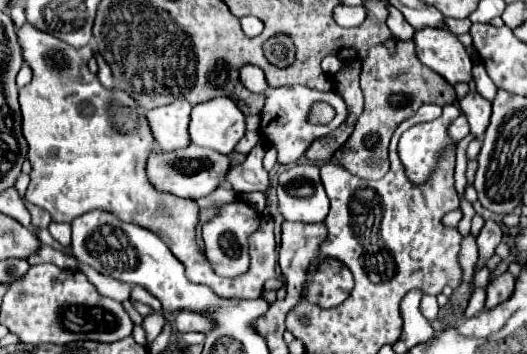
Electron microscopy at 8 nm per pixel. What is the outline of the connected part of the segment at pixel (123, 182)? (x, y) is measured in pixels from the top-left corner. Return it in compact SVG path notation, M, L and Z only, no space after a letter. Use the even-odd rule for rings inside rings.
M23 24L23 26L17 30L17 38L19 38L21 50L23 50L23 60L25 60L25 62L29 64L29 68L33 70L33 80L31 80L25 88L19 88L19 104L21 104L21 114L23 114L23 134L25 134L25 140L27 140L27 144L29 144L29 162L31 162L31 168L33 168L33 170L31 170L31 184L29 184L29 188L27 188L27 202L31 202L31 204L35 204L35 206L47 210L47 212L51 214L51 220L53 220L53 222L71 222L71 220L75 220L77 216L81 216L81 214L85 214L85 212L89 212L89 210L93 210L93 208L109 210L109 212L113 212L115 216L119 216L121 220L125 220L125 222L135 222L135 224L143 226L143 228L155 232L155 234L167 244L167 248L173 252L173 256L175 256L179 262L185 264L185 276L187 276L193 284L205 284L205 286L209 286L209 288L211 288L217 296L221 296L221 298L237 298L237 300L241 300L241 298L259 298L261 292L263 292L263 282L265 282L267 278L275 278L275 237L274 222L271 222L271 218L265 216L265 218L261 220L259 228L257 228L248 239L250 255L249 270L242 276L237 276L237 278L219 278L219 276L215 276L213 270L209 268L209 262L205 260L205 256L201 256L201 252L199 252L199 250L195 248L195 244L193 244L193 232L195 232L195 224L197 224L195 202L193 202L193 200L181 200L181 198L177 198L177 196L169 196L169 194L157 192L157 190L149 184L149 180L147 180L147 176L145 176L145 160L147 160L149 152L155 148L155 140L153 140L153 136L151 136L151 132L149 132L149 126L147 126L147 120L145 120L145 110L139 108L135 100L131 100L129 96L125 96L125 92L121 92L121 90L109 92L109 90L105 90L105 88L99 84L99 78L97 78L95 74L91 74L89 68L87 68L87 62L89 62L91 56L93 56L93 50L91 50L89 46L73 48L73 46L65 44L63 40L59 40L59 38L55 38L55 36L49 36L47 32L41 32L41 30L33 28L31 24ZM123 108L125 108L125 118L121 118L121 120L115 118L117 112L123 110Z

